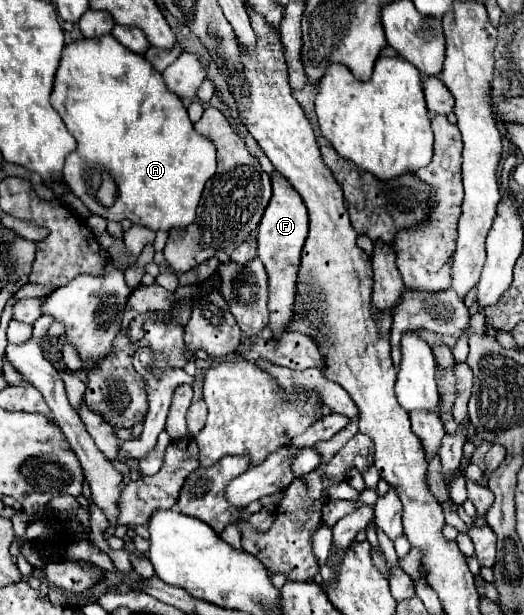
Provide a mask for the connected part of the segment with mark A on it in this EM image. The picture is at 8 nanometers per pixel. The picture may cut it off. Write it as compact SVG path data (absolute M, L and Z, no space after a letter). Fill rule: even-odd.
M106 34L98 36L98 40L80 38L66 44L54 80L56 82L50 96L52 106L64 120L68 132L76 138L76 150L66 156L64 180L70 190L88 206L88 210L106 220L122 222L128 218L134 224L142 224L154 230L186 228L192 224L204 184L216 172L216 148L210 140L194 132L194 124L190 122L182 100L178 100L178 96L166 88L162 74L154 70L154 66L142 54L122 48L114 36ZM92 172L108 172L114 178L114 206L108 208L98 202L98 178L94 178Z

